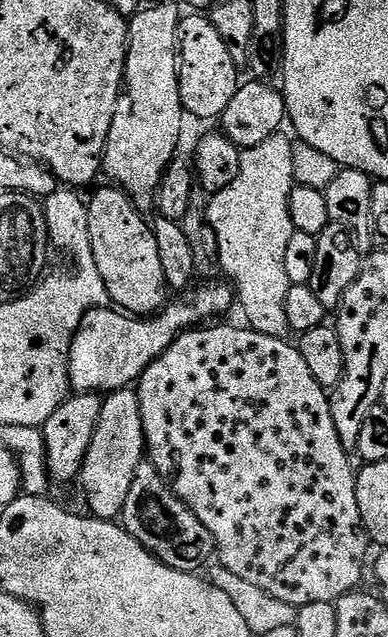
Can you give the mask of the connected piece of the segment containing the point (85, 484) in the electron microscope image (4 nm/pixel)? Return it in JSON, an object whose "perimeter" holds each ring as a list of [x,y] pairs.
{"perimeter":[[[133,387],[121,388],[109,393],[102,401],[100,418],[96,422],[96,430],[92,434],[92,446],[88,446],[88,454],[82,463],[80,485],[86,495],[89,515],[98,520],[117,521],[124,510],[124,502],[128,502],[128,490],[132,490],[132,482],[136,478],[136,470],[144,463],[146,439],[140,422],[140,402],[138,393]]]}

